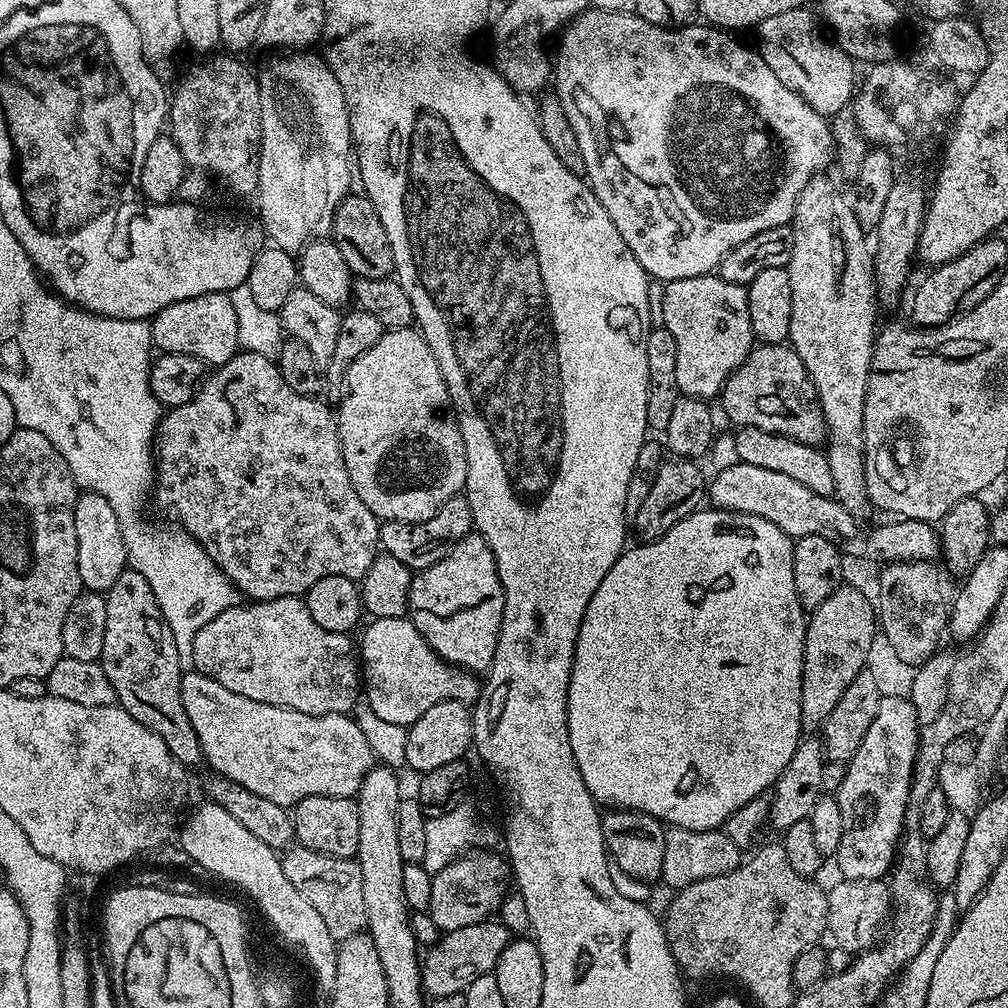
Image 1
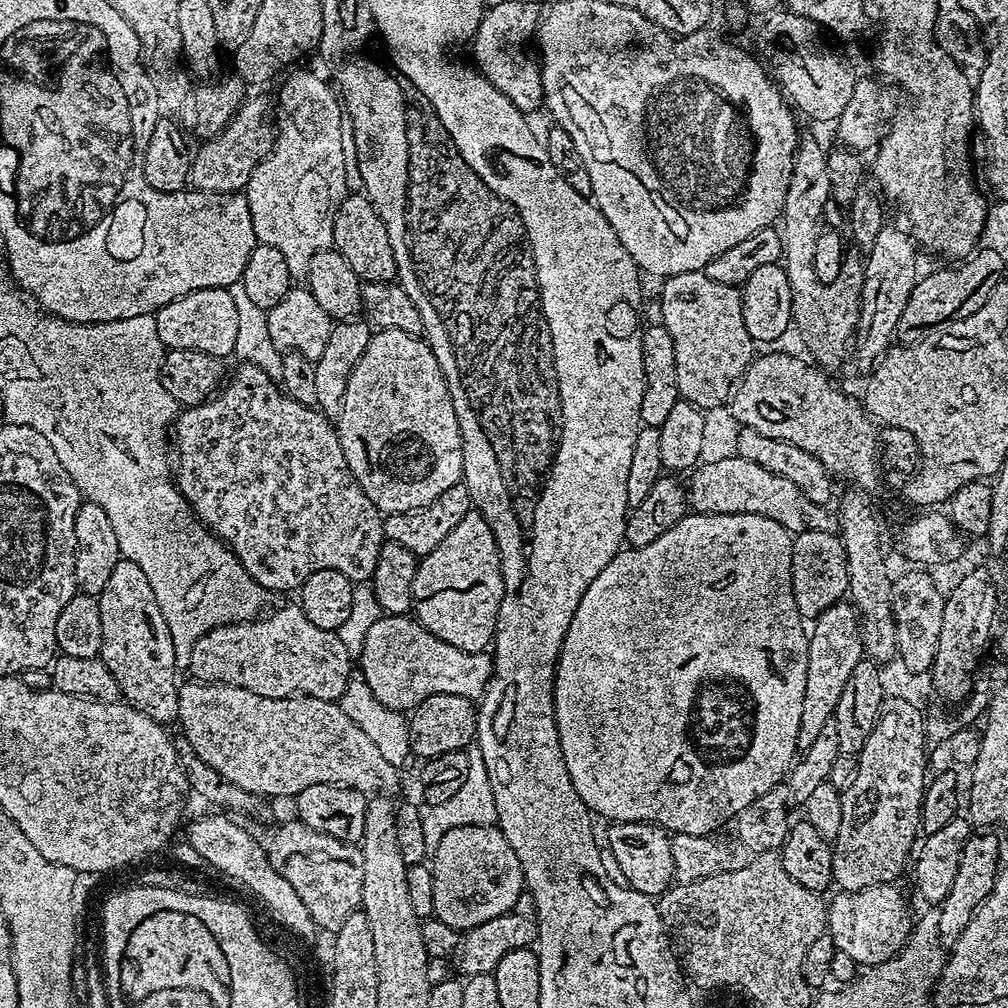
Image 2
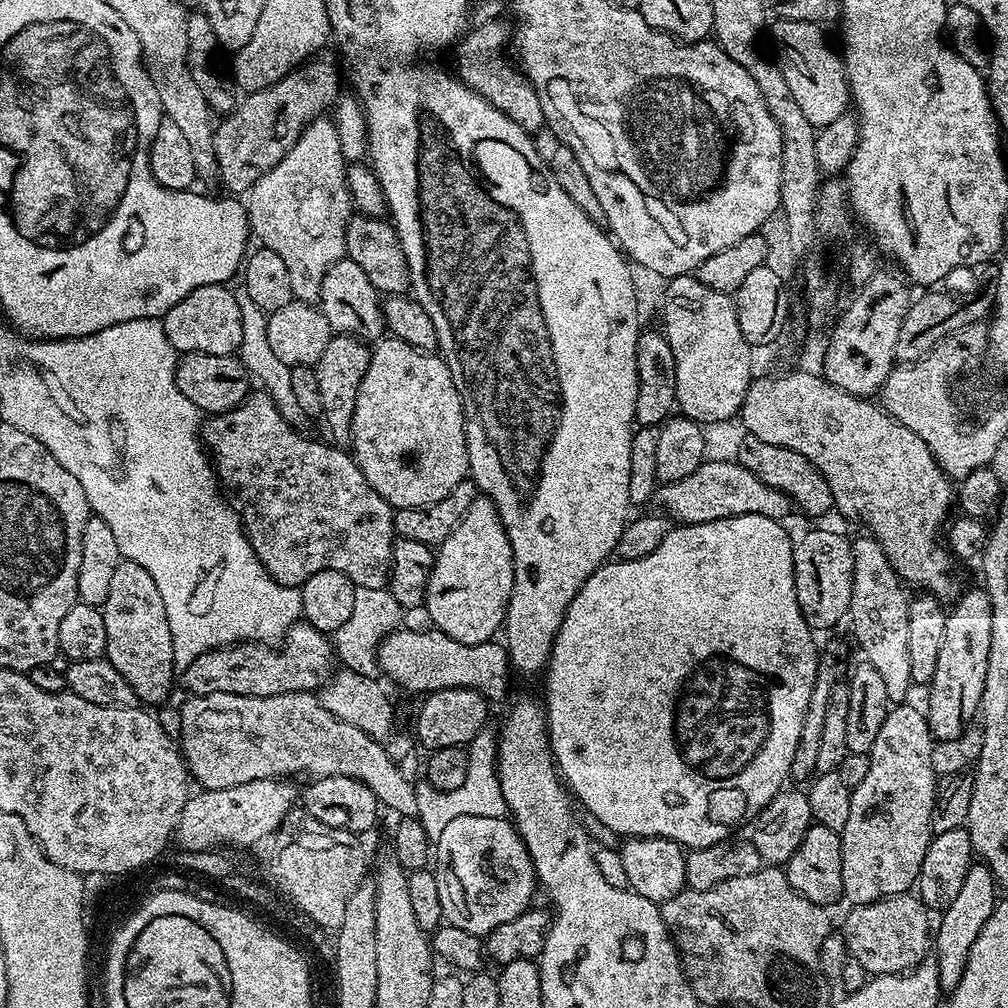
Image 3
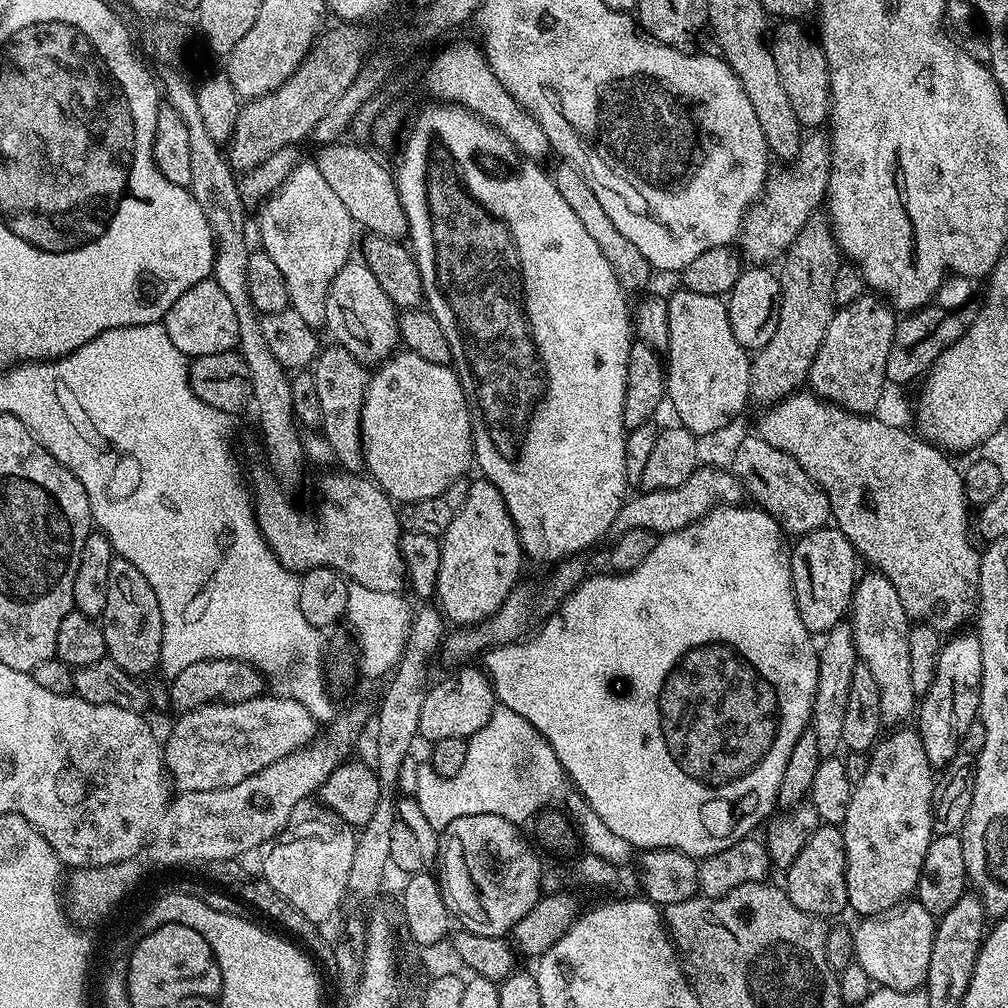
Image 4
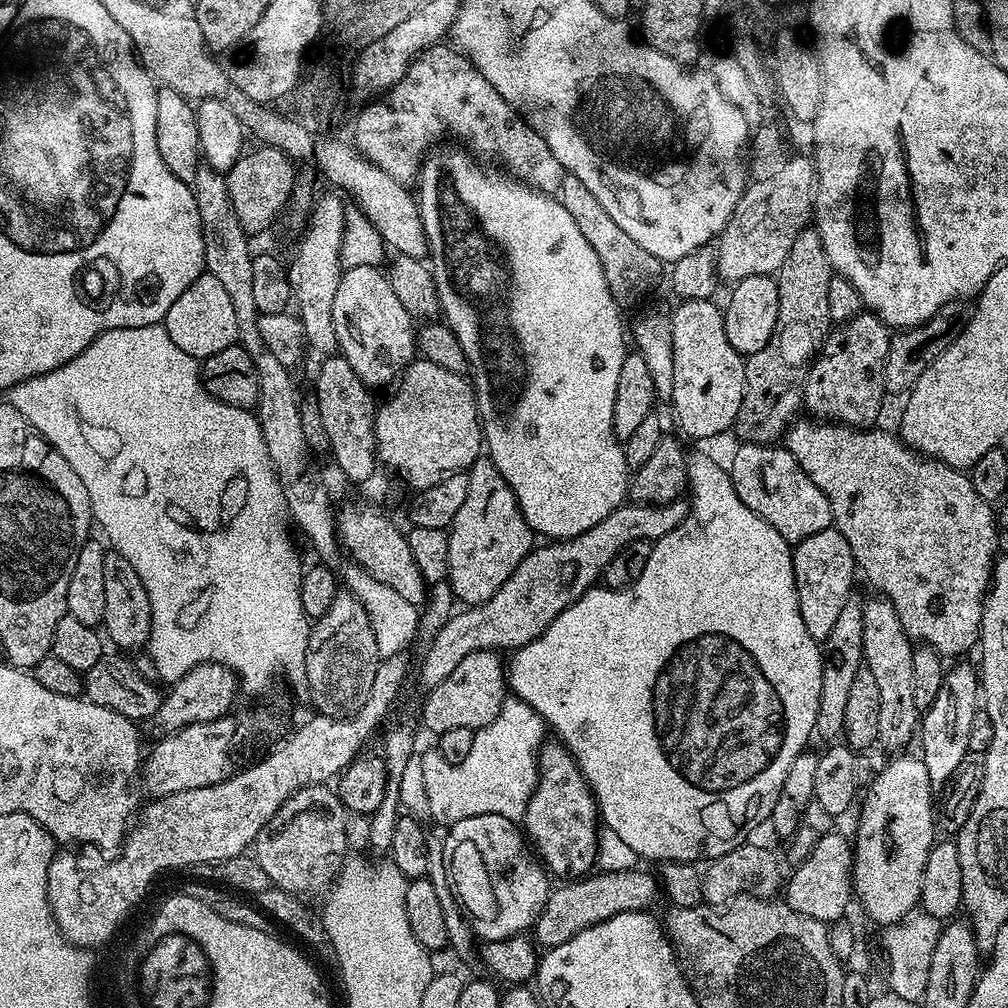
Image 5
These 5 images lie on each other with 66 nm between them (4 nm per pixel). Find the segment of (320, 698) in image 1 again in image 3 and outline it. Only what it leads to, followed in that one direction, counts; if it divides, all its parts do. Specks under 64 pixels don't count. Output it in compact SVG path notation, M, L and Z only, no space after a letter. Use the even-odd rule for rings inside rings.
M297 622L288 629L282 647L272 647L264 642L245 642L230 644L227 648L215 648L206 654L198 654L198 658L188 661L187 668L183 669L184 684L193 696L206 694L242 694L243 696L281 696L287 692L311 692L324 688L333 677L334 649L329 637L319 632L305 622Z

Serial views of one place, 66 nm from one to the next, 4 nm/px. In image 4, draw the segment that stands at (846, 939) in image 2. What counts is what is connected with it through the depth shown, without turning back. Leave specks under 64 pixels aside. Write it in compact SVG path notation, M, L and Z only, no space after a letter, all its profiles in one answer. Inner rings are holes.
M909 898L902 904L895 904L893 908L877 916L863 917L859 921L860 925L855 925L852 933L855 963L866 970L873 985L899 992L914 992L923 989L930 970L930 950L934 946L936 922L937 917L932 916L930 910L926 910L926 906L922 906L915 898Z

